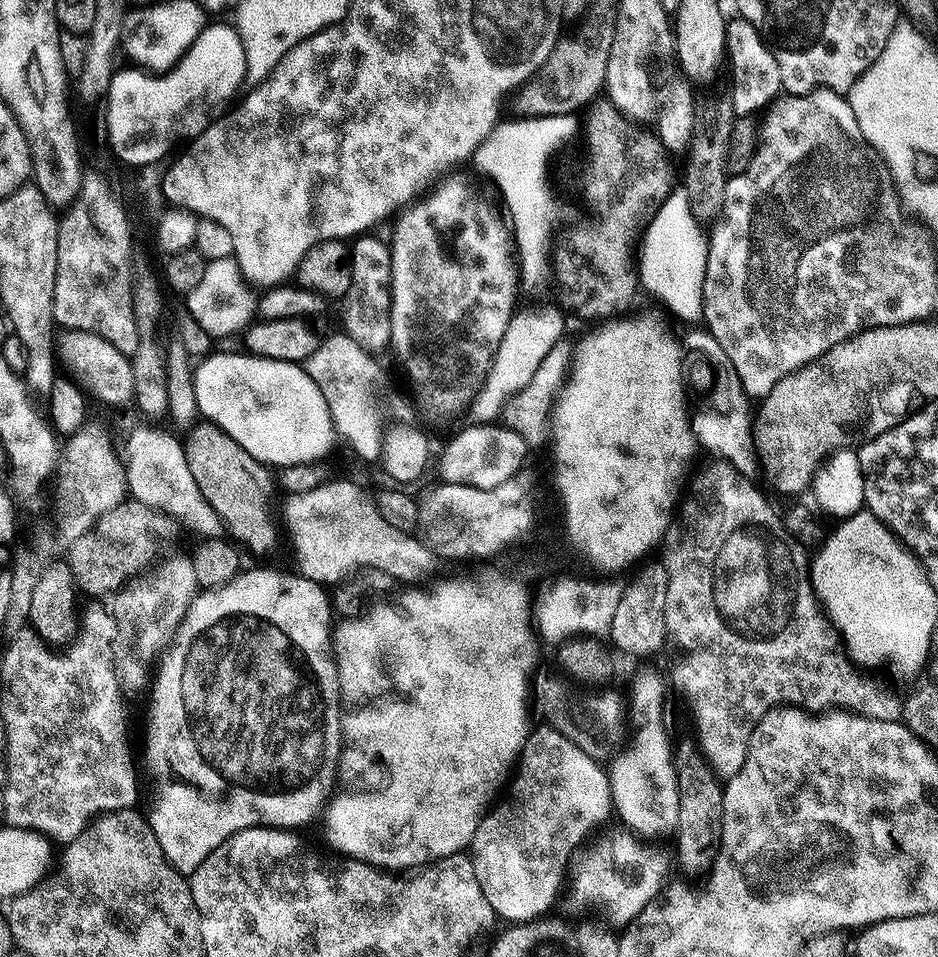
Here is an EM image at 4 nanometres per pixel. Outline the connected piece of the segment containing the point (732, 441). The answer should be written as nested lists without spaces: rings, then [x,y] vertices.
[[[692,328],[686,338],[685,347],[702,354],[707,362],[716,371],[714,374],[714,388],[710,394],[710,400],[706,408],[701,412],[696,411],[691,415],[692,433],[695,434],[697,443],[712,452],[710,454],[722,457],[723,459],[737,459],[738,452],[744,452],[753,445],[752,430],[754,427],[754,410],[751,399],[745,394],[738,378],[734,364],[727,357],[718,340],[704,328]]]

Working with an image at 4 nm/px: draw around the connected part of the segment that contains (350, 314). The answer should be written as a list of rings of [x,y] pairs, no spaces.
[[[361,234],[351,241],[350,255],[352,258],[352,277],[350,290],[343,297],[344,328],[343,331],[371,354],[379,354],[392,343],[390,338],[390,306],[392,305],[392,250],[387,239],[379,240],[376,234]]]

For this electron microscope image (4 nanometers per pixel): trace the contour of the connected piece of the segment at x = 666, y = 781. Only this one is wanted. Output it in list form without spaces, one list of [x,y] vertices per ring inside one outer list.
[[[640,672],[633,678],[630,720],[636,723],[636,733],[631,733],[626,747],[620,750],[625,752],[611,757],[607,769],[612,807],[615,815],[620,815],[625,820],[621,821],[641,838],[669,835],[676,827],[680,809],[680,782],[676,779],[674,740],[668,737],[664,725],[664,680],[658,673]]]

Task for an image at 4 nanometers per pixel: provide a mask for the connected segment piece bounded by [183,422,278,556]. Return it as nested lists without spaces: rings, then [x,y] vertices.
[[[207,422],[195,423],[186,432],[183,446],[190,473],[193,474],[195,482],[198,482],[206,502],[220,516],[227,535],[237,545],[245,549],[248,547],[254,555],[266,555],[276,544],[272,495],[278,492],[269,465],[246,454],[246,450],[242,450],[242,446],[238,446],[238,442],[230,438],[230,434],[226,434],[218,425]]]

